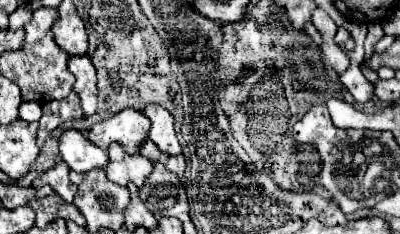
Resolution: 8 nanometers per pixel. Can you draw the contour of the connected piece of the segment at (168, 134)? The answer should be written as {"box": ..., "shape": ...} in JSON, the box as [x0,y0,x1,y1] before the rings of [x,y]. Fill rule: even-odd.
{"box":[143,104,181,154],"shape":[[[151,104],[143,108],[143,114],[151,120],[151,132],[149,138],[161,148],[165,154],[181,154],[181,144],[175,136],[173,128],[173,116],[159,104]]]}

